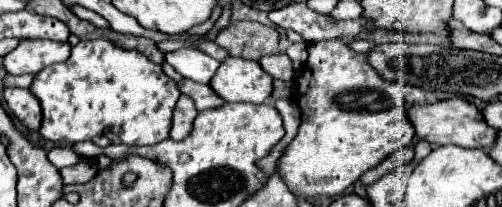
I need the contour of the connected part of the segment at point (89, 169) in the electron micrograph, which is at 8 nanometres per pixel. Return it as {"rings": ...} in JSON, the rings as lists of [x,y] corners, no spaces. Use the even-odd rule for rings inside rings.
{"rings":[[[82,158],[80,164],[72,168],[60,170],[64,184],[84,184],[96,176],[96,160],[94,158]]]}

